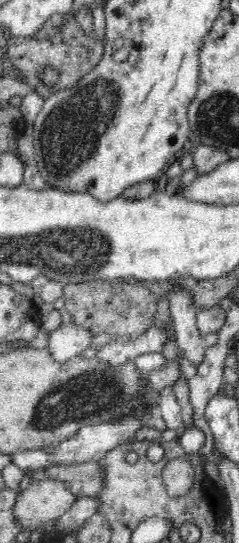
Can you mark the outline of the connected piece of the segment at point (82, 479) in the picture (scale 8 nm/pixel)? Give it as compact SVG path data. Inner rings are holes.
M90 459L81 464L59 463L49 466L44 472L46 476L65 480L80 498L93 498L99 495L103 488L102 467L97 459Z

